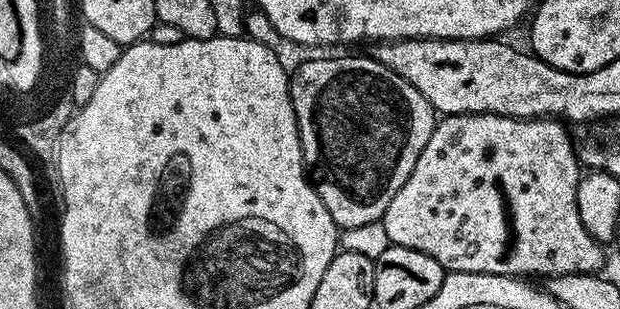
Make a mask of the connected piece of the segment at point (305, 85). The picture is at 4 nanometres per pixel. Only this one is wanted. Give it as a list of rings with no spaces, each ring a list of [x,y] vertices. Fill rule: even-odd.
[[[363,53],[363,55],[339,55],[336,59],[307,59],[296,71],[290,72],[289,78],[291,81],[291,100],[295,110],[295,120],[299,126],[299,140],[303,150],[303,166],[315,192],[321,197],[325,209],[329,209],[335,226],[342,229],[380,222],[389,201],[393,201],[393,197],[397,197],[397,189],[401,189],[401,185],[405,185],[409,173],[413,173],[413,165],[417,165],[417,157],[421,157],[421,149],[425,149],[425,145],[435,128],[437,112],[429,105],[429,101],[425,101],[425,97],[421,97],[421,93],[417,93],[417,89],[413,89],[413,85],[409,85],[409,81],[405,81],[405,77],[393,73],[393,69],[385,69],[385,65],[381,65],[367,53]]]

